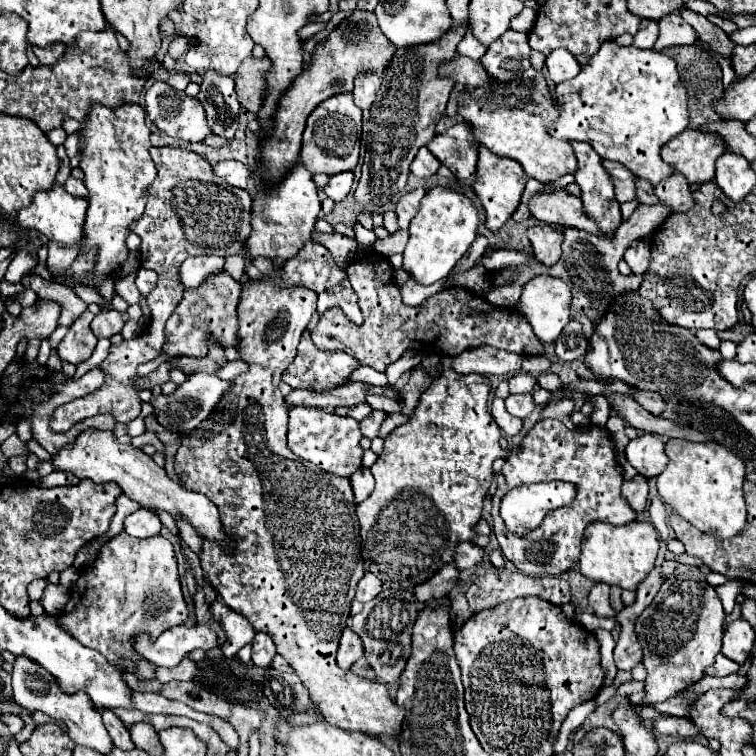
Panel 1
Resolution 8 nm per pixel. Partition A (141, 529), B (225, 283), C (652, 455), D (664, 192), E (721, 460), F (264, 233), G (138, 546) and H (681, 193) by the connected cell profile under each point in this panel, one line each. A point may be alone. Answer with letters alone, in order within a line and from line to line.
A
B
C
D H
E
F
G

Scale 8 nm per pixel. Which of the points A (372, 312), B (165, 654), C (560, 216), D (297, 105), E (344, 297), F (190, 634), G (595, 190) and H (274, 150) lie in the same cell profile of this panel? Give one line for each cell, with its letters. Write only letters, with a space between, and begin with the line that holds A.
A
B F
C
D H
E
G

